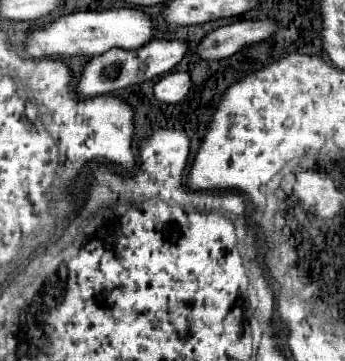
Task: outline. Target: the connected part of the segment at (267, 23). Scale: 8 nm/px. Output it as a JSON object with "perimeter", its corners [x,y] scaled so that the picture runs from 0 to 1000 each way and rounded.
{"perimeter":[[[699,55],[646,78],[629,78],[594,100],[577,122],[577,155],[600,166],[635,166],[675,155],[704,127],[762,116],[809,83],[809,61],[774,55]]]}

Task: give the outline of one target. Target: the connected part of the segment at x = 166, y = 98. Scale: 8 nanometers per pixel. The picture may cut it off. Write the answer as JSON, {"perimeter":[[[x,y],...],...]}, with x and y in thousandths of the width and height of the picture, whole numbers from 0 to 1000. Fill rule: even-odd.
{"perimeter":[[[490,199],[443,244],[443,260],[455,277],[484,283],[484,288],[513,288],[542,266],[554,244],[554,216],[542,199]]]}

